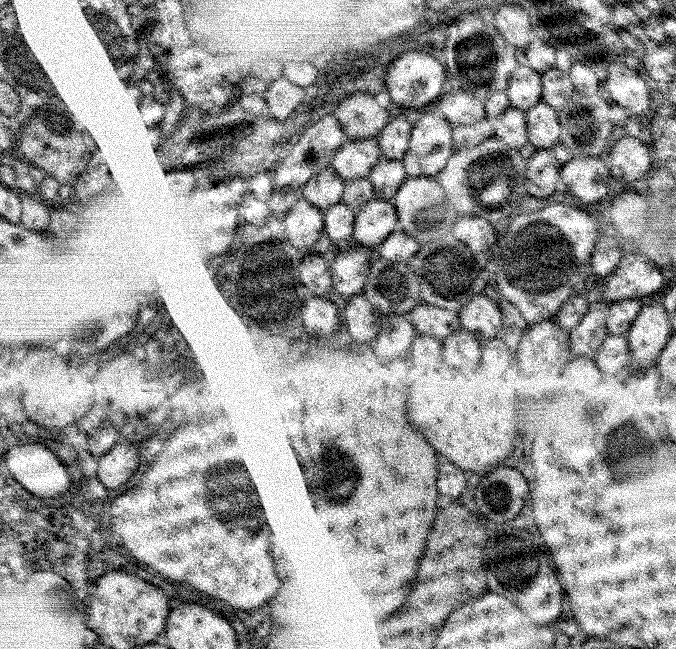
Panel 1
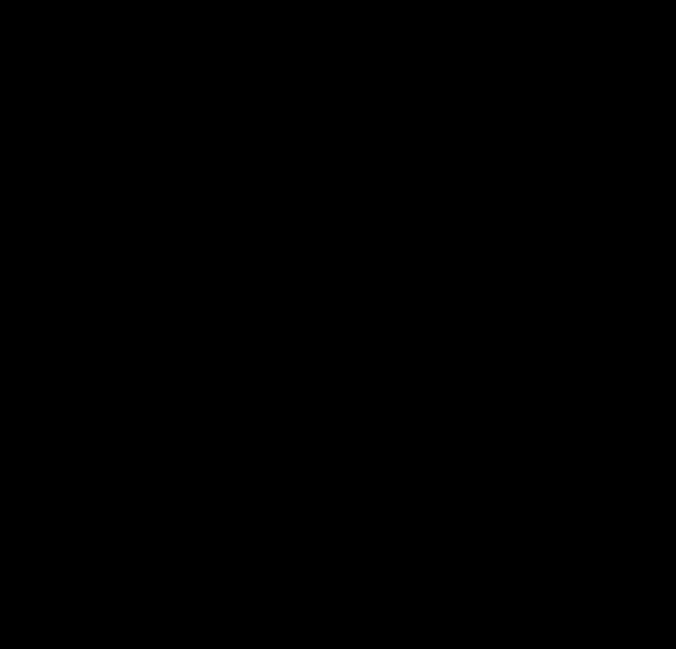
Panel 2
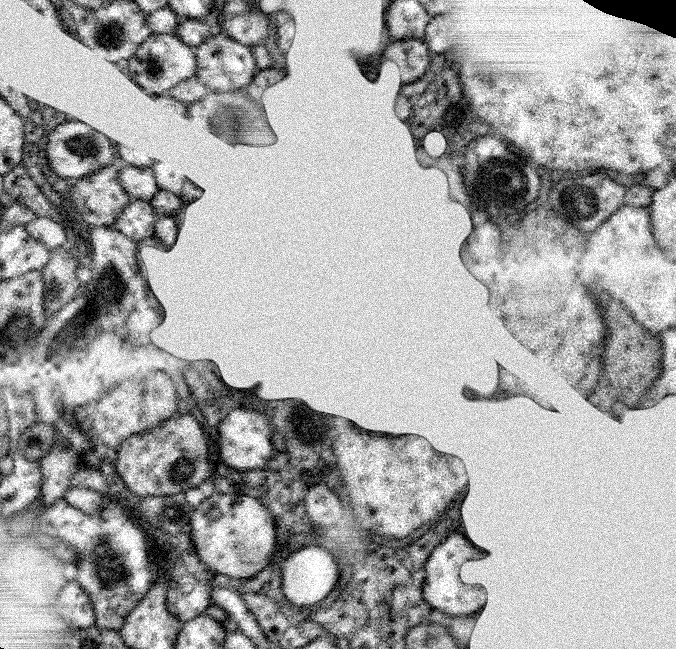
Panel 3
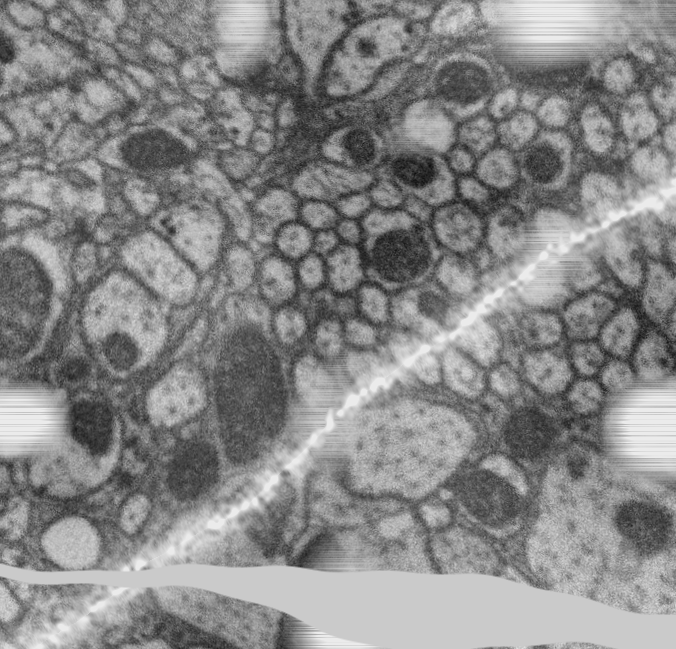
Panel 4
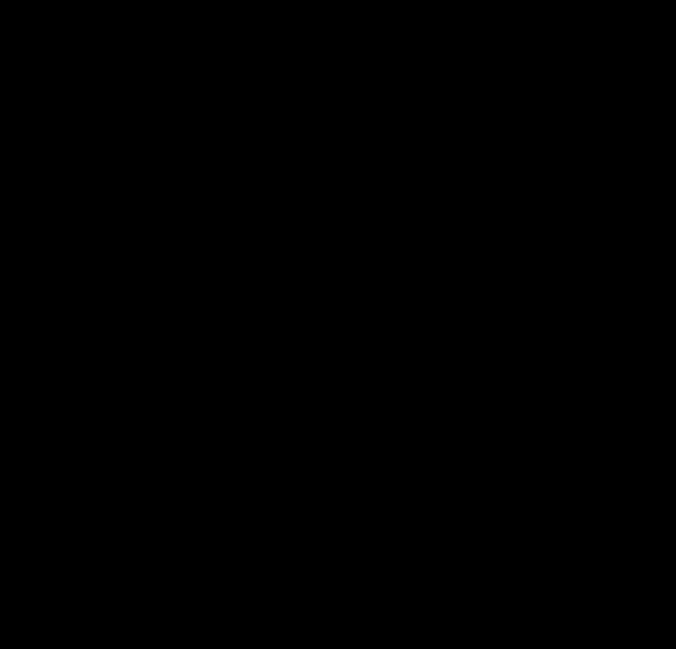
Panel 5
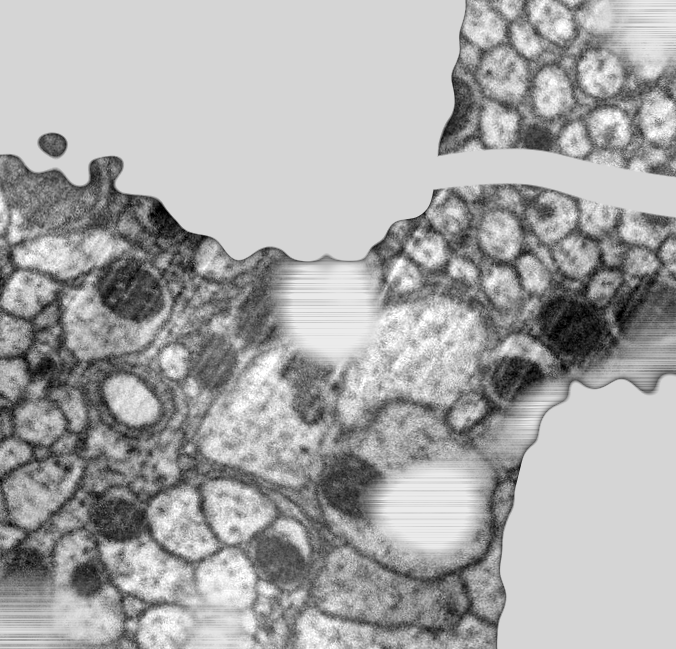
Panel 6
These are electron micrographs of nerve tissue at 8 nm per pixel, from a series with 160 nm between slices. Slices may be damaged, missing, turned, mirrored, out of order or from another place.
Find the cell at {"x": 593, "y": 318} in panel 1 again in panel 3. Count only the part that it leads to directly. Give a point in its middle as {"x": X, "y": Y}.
{"x": 407, "y": 18}

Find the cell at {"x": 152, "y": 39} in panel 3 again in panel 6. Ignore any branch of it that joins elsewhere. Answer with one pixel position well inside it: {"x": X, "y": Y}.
{"x": 479, "y": 23}

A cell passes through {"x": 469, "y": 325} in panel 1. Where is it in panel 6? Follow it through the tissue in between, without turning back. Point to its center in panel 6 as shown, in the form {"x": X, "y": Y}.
{"x": 500, "y": 237}

